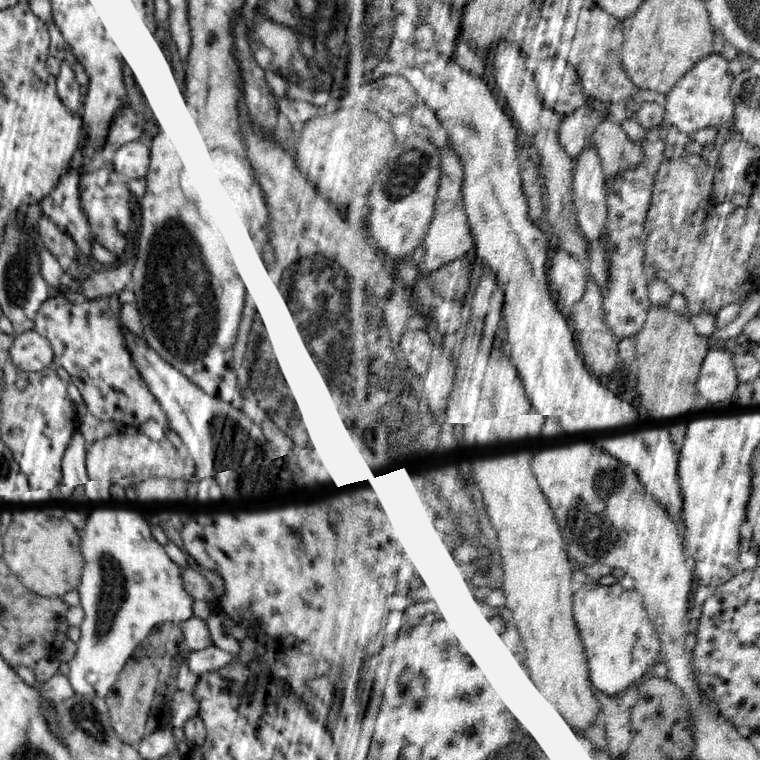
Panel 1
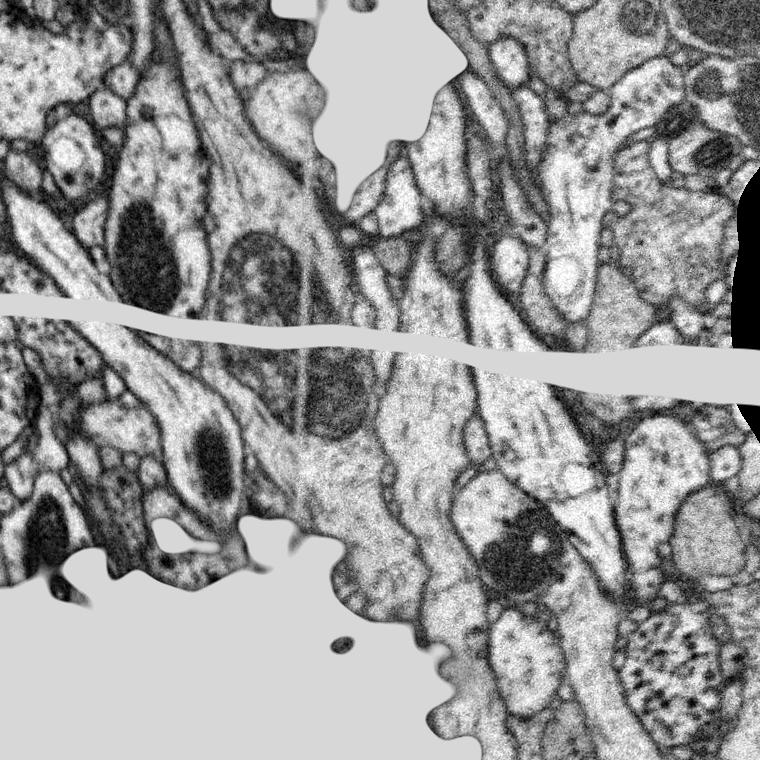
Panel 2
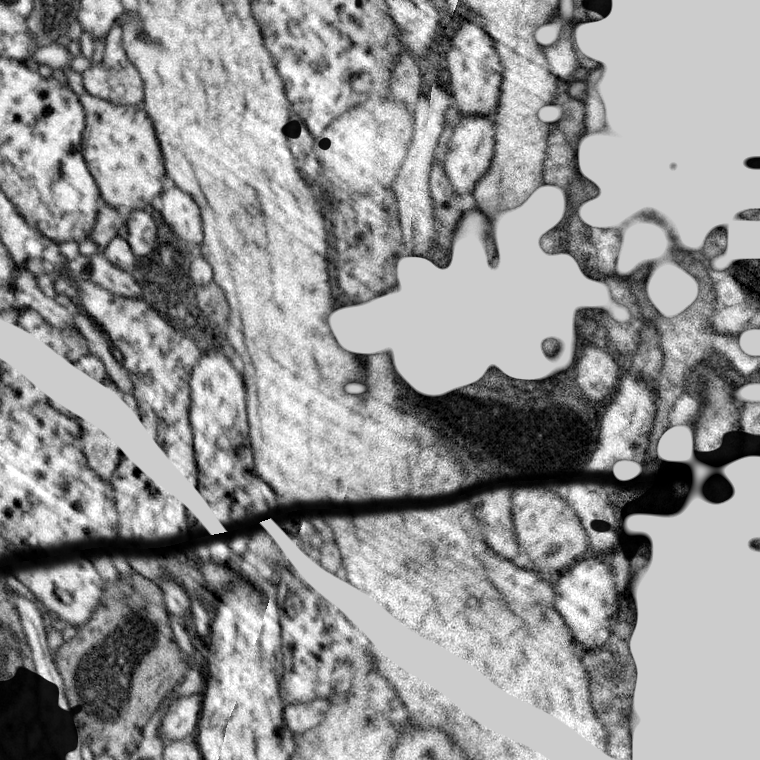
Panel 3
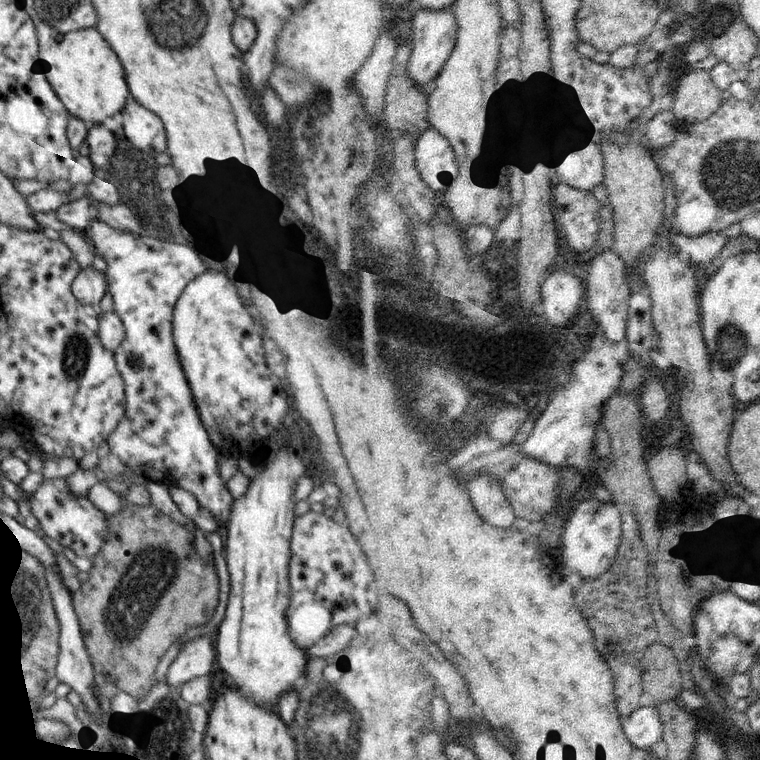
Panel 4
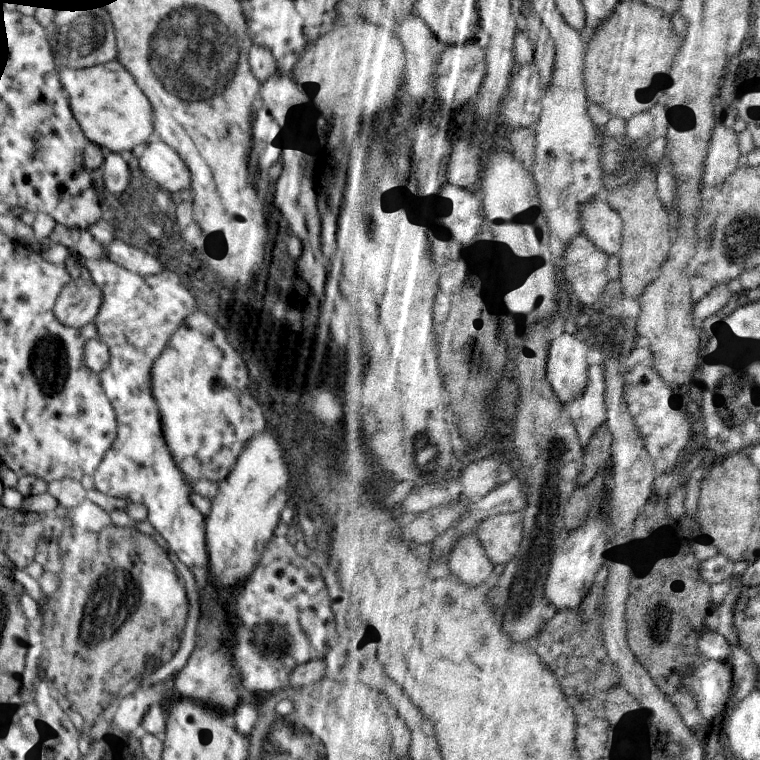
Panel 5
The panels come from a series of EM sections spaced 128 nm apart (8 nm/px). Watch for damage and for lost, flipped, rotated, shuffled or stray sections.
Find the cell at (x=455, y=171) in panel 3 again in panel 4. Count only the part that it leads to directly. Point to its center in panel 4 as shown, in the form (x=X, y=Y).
(x=436, y=35)

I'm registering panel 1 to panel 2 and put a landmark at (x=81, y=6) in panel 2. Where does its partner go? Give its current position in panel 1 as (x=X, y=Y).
(x=99, y=63)

